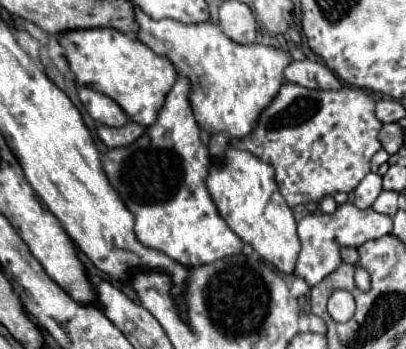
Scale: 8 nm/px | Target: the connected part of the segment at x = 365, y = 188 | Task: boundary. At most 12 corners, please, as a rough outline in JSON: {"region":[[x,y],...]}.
{"region":[[369,173],[353,191],[353,203],[369,209],[383,191],[381,177]]}

